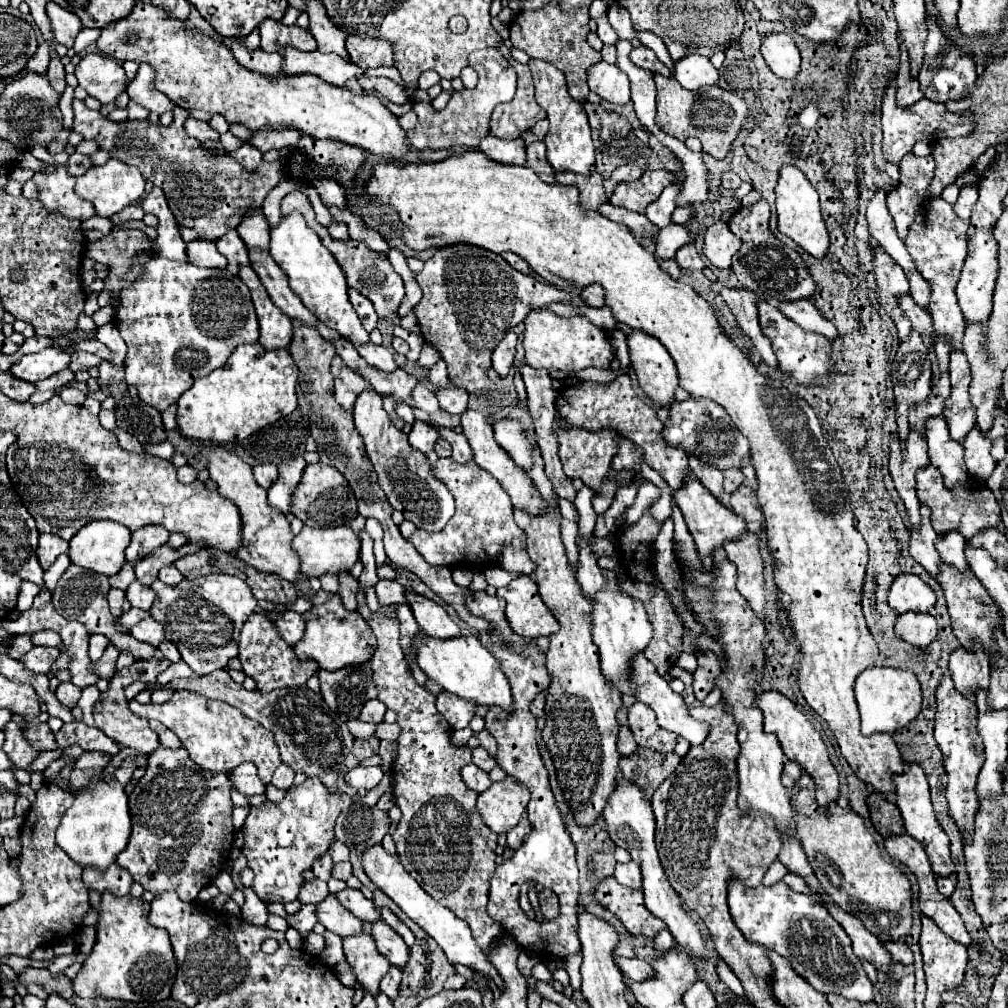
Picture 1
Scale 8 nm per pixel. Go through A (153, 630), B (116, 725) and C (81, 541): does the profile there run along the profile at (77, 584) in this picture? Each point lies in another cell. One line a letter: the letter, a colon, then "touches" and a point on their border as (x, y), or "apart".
A: touches (142, 642)
B: touches (146, 659)
C: touches (90, 569)

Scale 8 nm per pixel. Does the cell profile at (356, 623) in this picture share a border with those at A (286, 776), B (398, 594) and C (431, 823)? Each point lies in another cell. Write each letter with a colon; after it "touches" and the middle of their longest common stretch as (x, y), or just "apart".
A: apart
B: apart
C: touches (375, 639)

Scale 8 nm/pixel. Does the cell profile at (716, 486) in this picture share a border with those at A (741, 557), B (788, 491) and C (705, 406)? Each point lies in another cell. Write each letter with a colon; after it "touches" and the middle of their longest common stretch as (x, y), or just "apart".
A: apart
B: apart
C: touches (705, 463)

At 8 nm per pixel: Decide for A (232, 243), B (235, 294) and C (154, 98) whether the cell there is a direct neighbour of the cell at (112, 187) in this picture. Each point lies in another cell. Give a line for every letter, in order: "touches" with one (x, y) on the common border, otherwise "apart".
A: apart
B: apart
C: apart

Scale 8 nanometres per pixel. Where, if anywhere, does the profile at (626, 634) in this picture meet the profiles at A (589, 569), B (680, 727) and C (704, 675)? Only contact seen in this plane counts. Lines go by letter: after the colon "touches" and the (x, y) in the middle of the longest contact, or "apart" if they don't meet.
A: touches (599, 591)
B: touches (633, 673)
C: apart

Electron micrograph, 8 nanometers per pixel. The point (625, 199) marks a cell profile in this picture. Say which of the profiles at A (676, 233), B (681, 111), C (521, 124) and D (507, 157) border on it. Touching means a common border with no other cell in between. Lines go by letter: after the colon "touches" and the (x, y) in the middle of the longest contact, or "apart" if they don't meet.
A: apart
B: apart
C: apart
D: apart

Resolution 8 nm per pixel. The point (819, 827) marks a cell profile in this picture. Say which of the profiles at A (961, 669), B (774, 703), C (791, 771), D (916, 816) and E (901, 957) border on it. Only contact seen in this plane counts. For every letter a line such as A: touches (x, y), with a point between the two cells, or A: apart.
A: apart
B: touches (815, 794)
C: touches (797, 782)
D: apart
E: touches (894, 940)

